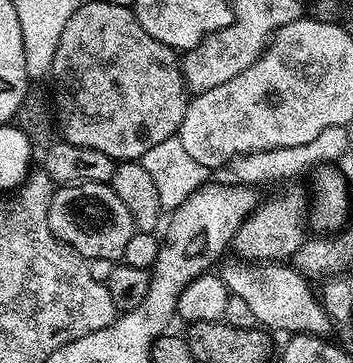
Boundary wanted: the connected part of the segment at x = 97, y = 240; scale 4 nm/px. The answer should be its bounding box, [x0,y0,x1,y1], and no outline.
[49,184,133,264]

